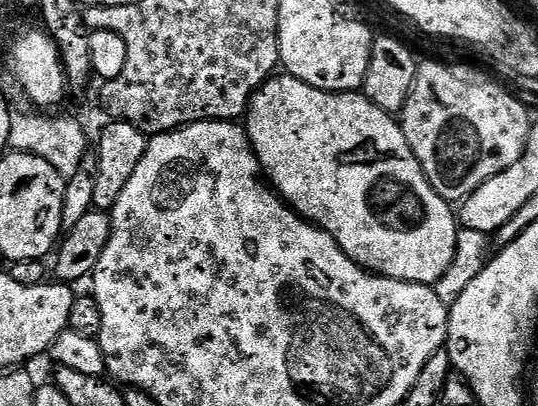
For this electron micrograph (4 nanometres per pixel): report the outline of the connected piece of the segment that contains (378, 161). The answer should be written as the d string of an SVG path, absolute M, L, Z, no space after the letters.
M273 75L252 94L252 100L248 102L246 110L246 132L252 150L260 161L263 176L267 178L273 189L291 205L305 221L313 224L318 229L329 233L338 243L338 247L355 265L361 269L367 269L373 275L381 277L393 277L399 281L413 281L419 285L435 286L442 275L446 275L446 267L454 259L454 243L456 242L456 230L458 217L453 206L442 198L430 187L418 159L414 159L414 151L410 151L410 143L406 143L406 135L400 130L400 122L395 116L367 101L359 92L354 93L327 93L321 89L310 87L302 83L297 77L287 75Z

